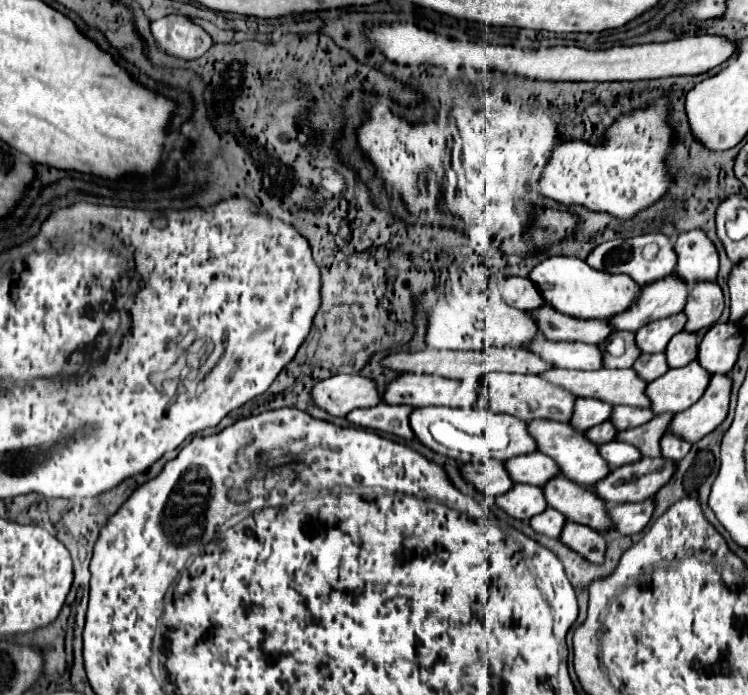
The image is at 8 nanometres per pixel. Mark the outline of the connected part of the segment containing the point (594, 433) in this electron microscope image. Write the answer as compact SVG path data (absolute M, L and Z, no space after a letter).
M604 421L604 423L598 423L596 427L590 427L586 433L584 433L592 443L596 445L602 445L602 443L608 443L616 437L616 427L610 423L610 421Z

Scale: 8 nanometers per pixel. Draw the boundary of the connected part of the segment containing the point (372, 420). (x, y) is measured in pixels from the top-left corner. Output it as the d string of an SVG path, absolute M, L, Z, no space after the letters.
M378 403L374 407L366 409L356 409L346 415L346 419L352 425L364 427L364 429L376 429L384 433L398 435L402 439L414 439L414 433L408 425L408 415L412 407L408 405L388 405L388 403Z

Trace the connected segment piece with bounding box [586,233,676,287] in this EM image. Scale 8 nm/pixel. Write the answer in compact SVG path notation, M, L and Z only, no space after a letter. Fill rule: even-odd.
M656 233L656 235L644 235L644 237L632 237L632 239L614 239L614 241L606 241L602 245L598 245L586 259L586 263L592 267L592 269L598 269L598 271L608 271L612 275L616 273L624 273L628 277L632 277L636 281L636 285L644 287L646 283L654 283L654 281L660 281L664 277L668 277L668 273L674 273L674 267L676 267L676 253L674 253L674 247L670 243L670 239L662 233ZM652 239L662 239L662 247L658 251L658 255L652 259L652 261L646 261L642 259L642 247L652 243Z

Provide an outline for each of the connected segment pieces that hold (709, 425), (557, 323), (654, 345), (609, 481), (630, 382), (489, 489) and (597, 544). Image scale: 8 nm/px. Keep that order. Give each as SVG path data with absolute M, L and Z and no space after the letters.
M714 375L704 395L690 409L674 415L666 433L684 437L684 441L688 443L696 443L696 439L708 435L722 423L722 419L728 413L730 387L732 387L730 377Z
M538 307L536 311L526 311L536 319L540 333L550 341L582 341L600 343L612 335L612 327L604 321L584 321L562 315L552 307Z
M682 313L670 315L668 319L658 319L648 325L644 325L636 333L636 345L642 353L662 353L668 345L668 341L680 333L686 325L686 317Z
M644 457L636 463L610 471L604 479L600 479L600 483L594 485L594 489L608 505L638 503L654 497L656 491L674 475L674 469L676 465L668 459Z
M548 369L540 373L542 379L572 391L576 397L592 397L612 405L632 405L632 407L648 407L650 401L644 395L646 381L638 379L632 369L598 369L598 371L570 371L570 369Z
M488 459L486 463L478 463L478 465L466 463L460 467L460 471L468 483L484 491L488 497L498 497L514 485L514 481L504 469L504 463L494 461L494 459Z
M566 521L564 531L560 533L560 541L566 543L570 549L578 551L580 555L584 555L592 563L604 561L604 551L606 551L604 535L600 535L588 525Z

